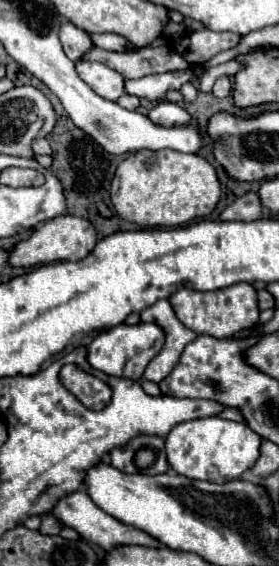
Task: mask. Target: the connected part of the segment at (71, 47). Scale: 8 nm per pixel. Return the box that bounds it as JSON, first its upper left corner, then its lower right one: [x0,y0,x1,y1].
[60,21,92,61]

